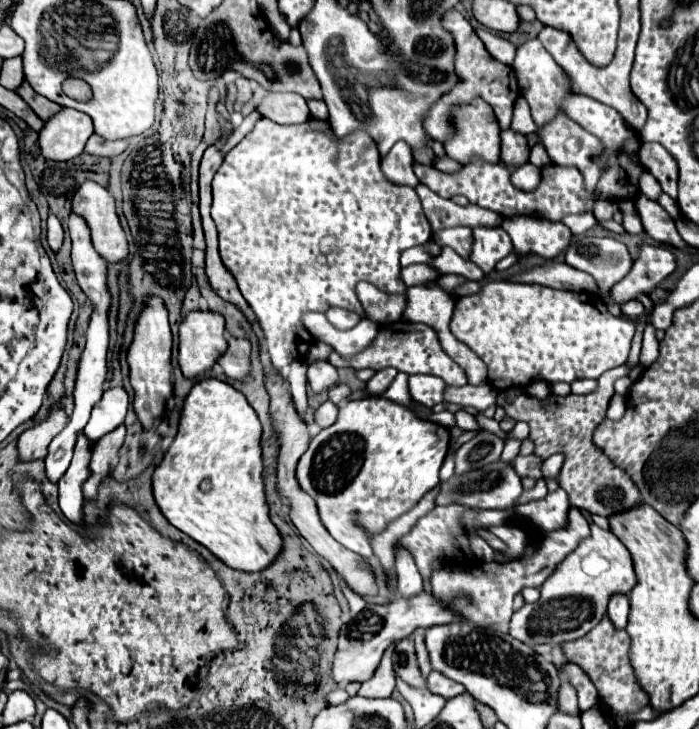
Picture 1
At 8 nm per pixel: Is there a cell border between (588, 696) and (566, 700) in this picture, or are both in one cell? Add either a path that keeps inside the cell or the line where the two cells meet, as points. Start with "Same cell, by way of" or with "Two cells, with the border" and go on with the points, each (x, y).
Two cells, with the border (564, 678), (567, 679), (570, 682), (570, 685), (574, 687), (574, 689), (576, 690), (579, 712)

